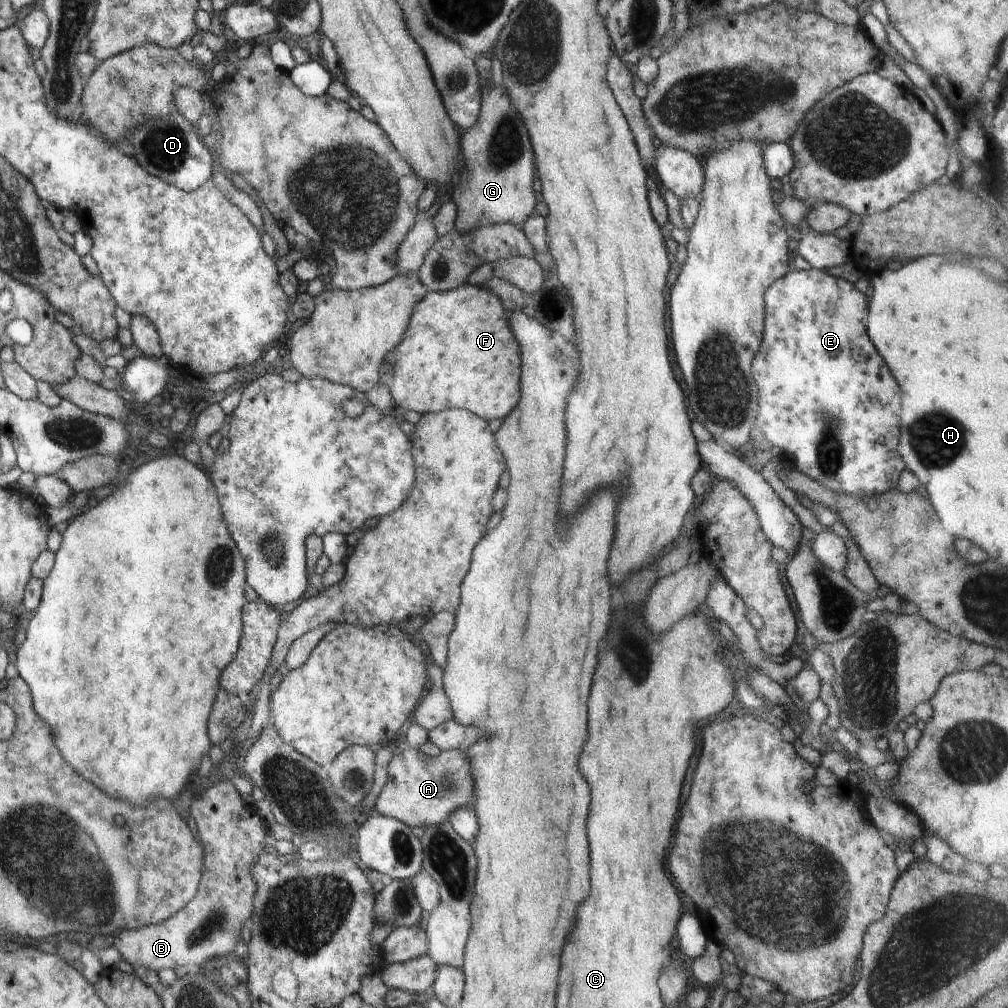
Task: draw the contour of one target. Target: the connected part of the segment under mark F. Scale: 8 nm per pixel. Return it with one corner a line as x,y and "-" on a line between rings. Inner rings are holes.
468,283
446,292
428,291
414,306
409,322
406,334
386,354
379,368
379,383
390,390
395,406
421,415
460,406
486,420
505,419
518,406
521,398
518,342
510,330
508,312
494,292

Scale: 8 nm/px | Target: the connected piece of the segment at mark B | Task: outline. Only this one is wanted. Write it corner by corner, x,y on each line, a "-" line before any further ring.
218,782
200,797
190,804
191,816
198,827
198,838
205,846
204,872
201,875
198,892
194,900
190,900
178,914
167,918
166,922
157,925
148,925
144,928
122,930
117,932
113,946
118,949
122,958
130,966
144,966
154,970
159,976
161,984
174,984
177,976
174,968
178,966
190,966
198,969
204,962
216,956
226,956
236,948
241,939
240,930
244,922
252,916
254,910
254,892
256,882
252,878
250,868
263,853
265,847
264,838
268,831
268,824
257,813
254,805
247,805
232,782

